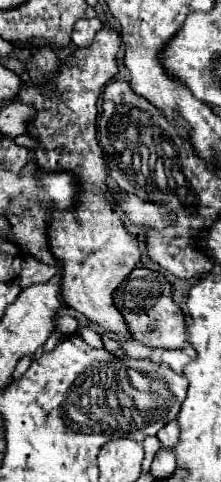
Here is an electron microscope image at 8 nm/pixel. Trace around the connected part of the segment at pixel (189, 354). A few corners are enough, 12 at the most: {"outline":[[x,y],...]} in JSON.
{"outline":[[193,346],[163,350],[161,360],[183,374],[185,364],[195,360]]}

